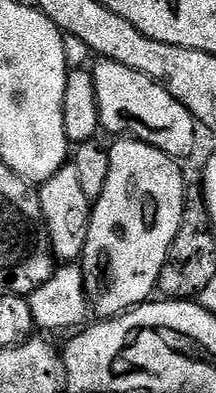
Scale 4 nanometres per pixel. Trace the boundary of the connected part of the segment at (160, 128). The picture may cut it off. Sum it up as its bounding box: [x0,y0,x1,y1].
[93,59,197,158]

